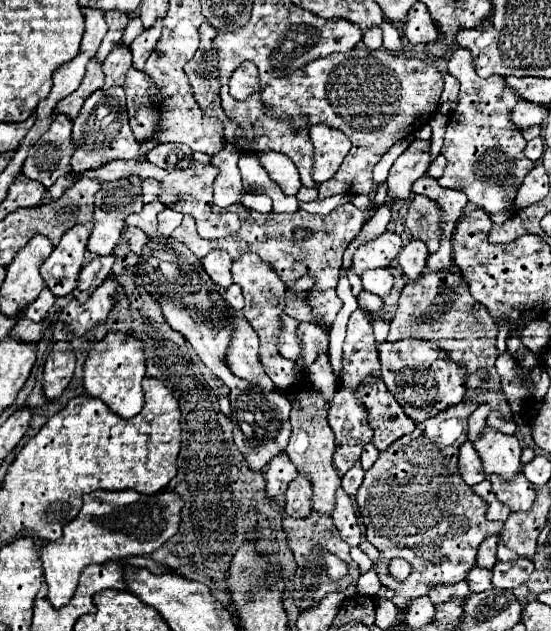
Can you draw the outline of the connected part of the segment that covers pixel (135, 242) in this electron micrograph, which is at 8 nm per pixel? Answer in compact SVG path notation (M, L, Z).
M128 227L124 235L126 235L126 239L128 239L130 251L134 251L136 255L140 255L142 247L148 243L148 237L146 237L146 235L144 235L140 229L136 229L136 227Z

